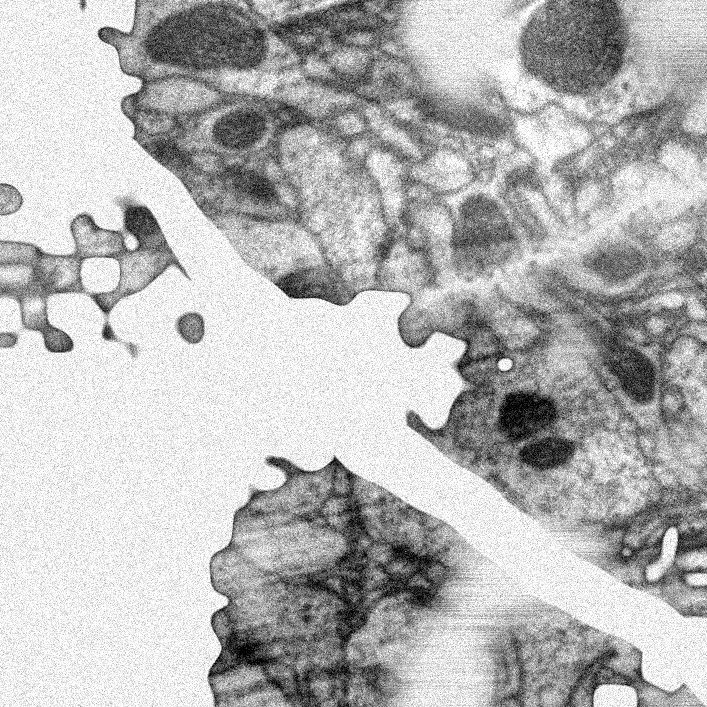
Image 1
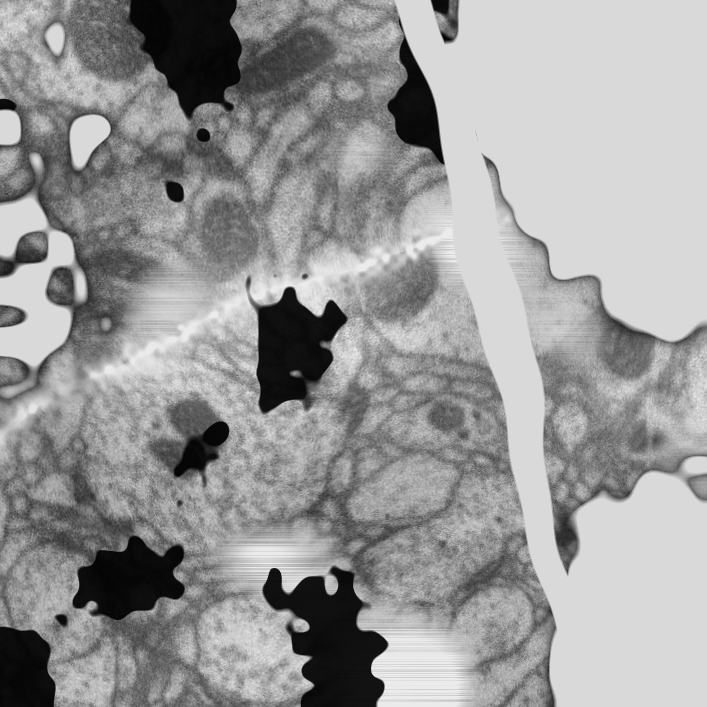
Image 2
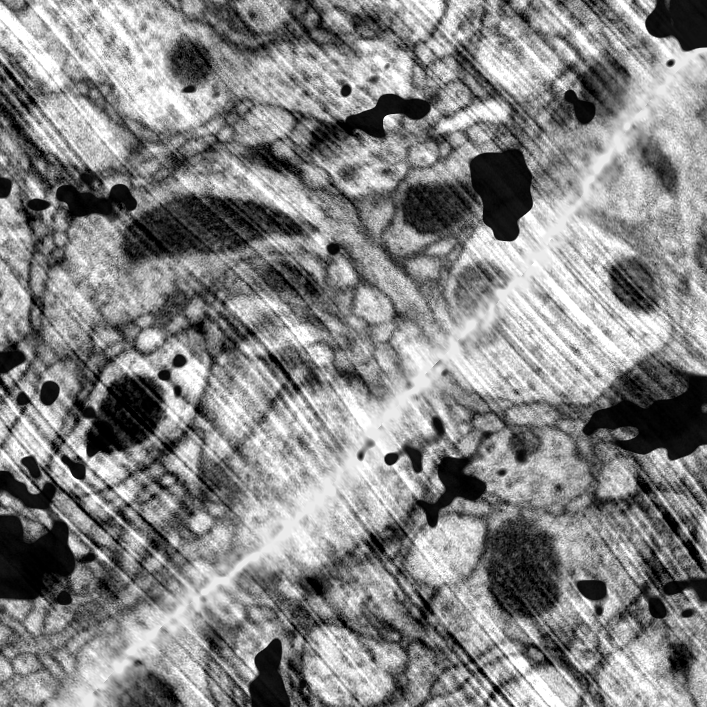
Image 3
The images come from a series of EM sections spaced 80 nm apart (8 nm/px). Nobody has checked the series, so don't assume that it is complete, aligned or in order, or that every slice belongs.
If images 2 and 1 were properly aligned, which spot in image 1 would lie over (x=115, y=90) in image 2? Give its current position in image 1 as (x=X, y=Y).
(x=577, y=103)

